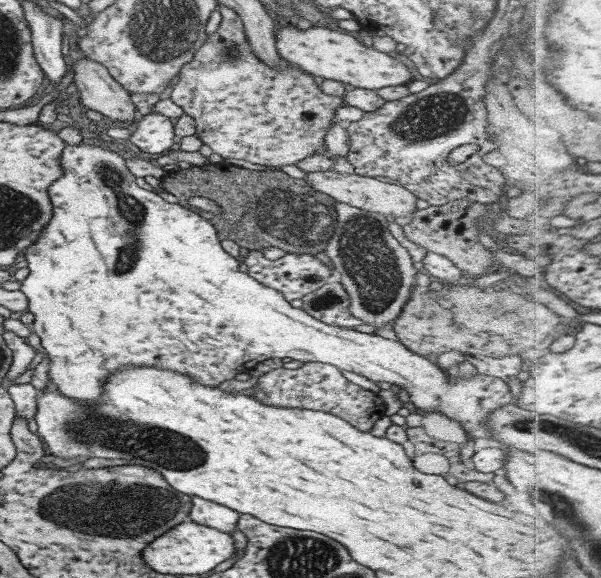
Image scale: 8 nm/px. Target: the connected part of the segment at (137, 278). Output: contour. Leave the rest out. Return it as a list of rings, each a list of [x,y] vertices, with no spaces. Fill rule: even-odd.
[[[64,144],[58,157],[62,176],[59,176],[47,187],[47,196],[52,206],[51,219],[47,227],[39,233],[39,239],[36,239],[27,249],[23,251],[25,263],[27,263],[28,275],[20,281],[18,289],[27,298],[27,307],[25,311],[33,315],[33,323],[29,326],[32,333],[39,338],[39,343],[43,347],[49,360],[48,379],[49,383],[55,384],[61,395],[71,398],[84,406],[91,406],[97,403],[97,397],[101,393],[101,383],[109,373],[113,373],[119,365],[147,365],[147,367],[159,367],[159,369],[173,369],[177,373],[185,373],[197,383],[209,387],[218,386],[221,381],[233,378],[237,373],[248,372],[260,361],[265,359],[282,359],[287,357],[293,361],[319,362],[337,367],[343,371],[351,371],[357,375],[363,375],[373,382],[387,382],[397,385],[407,391],[411,403],[421,411],[446,415],[449,419],[455,420],[465,435],[471,439],[487,438],[491,439],[490,429],[484,425],[486,415],[491,410],[497,409],[502,405],[513,401],[508,385],[498,377],[490,375],[481,375],[477,373],[471,378],[459,378],[457,372],[449,373],[441,371],[431,358],[425,358],[421,355],[415,355],[409,351],[402,343],[383,339],[375,334],[358,333],[351,328],[326,325],[318,319],[307,315],[301,308],[293,308],[279,291],[270,287],[265,287],[262,283],[257,283],[250,275],[238,271],[238,262],[227,255],[217,238],[215,229],[206,221],[205,218],[177,203],[167,203],[163,201],[157,193],[140,189],[134,182],[134,175],[129,173],[125,160],[116,152],[102,149],[94,144],[67,145]]]

